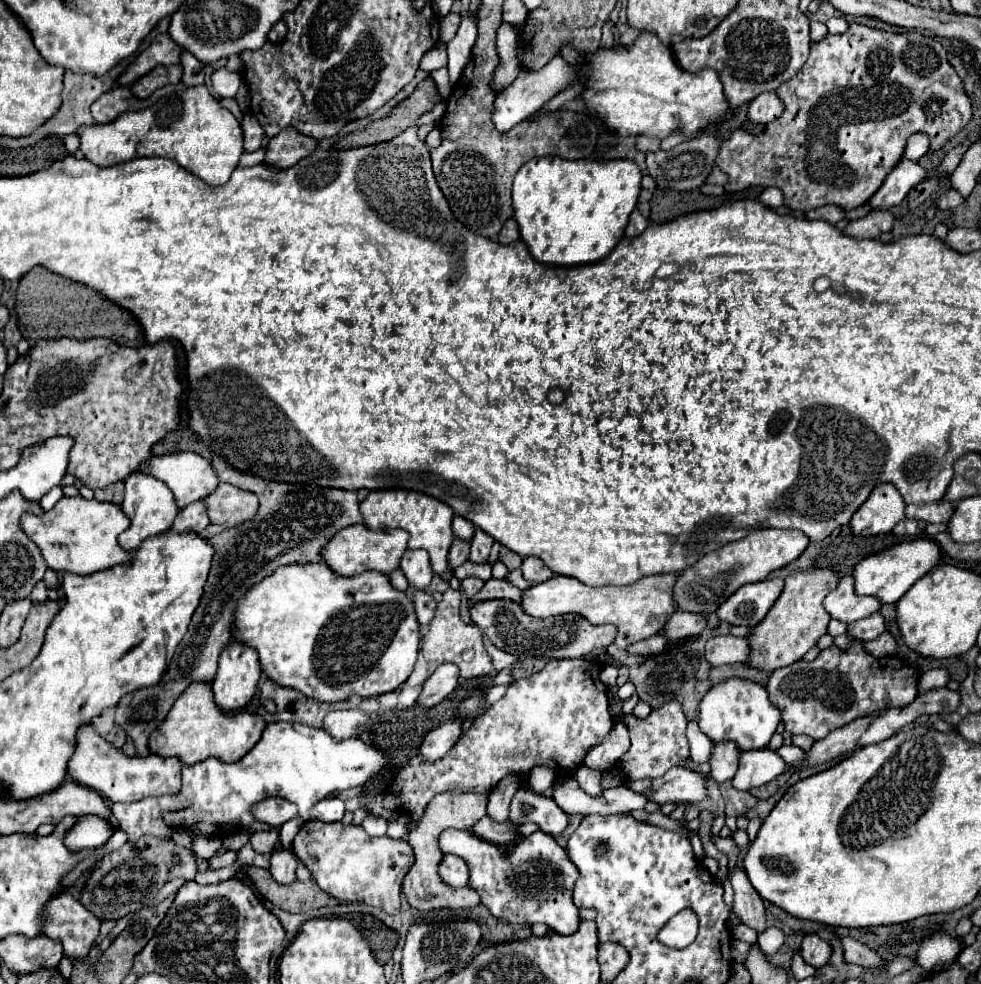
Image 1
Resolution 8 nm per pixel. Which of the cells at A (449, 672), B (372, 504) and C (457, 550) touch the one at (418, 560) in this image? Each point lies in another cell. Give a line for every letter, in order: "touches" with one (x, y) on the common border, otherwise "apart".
A: apart
B: touches (428, 556)
C: apart

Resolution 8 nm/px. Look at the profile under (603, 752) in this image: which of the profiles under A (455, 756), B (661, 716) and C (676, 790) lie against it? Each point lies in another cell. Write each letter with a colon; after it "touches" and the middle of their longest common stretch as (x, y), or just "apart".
A: touches (597, 742)
B: touches (629, 741)
C: apart

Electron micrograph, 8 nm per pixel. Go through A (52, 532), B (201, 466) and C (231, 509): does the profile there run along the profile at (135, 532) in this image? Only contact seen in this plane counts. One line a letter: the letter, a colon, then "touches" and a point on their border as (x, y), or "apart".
A: touches (125, 530)
B: touches (165, 485)
C: apart

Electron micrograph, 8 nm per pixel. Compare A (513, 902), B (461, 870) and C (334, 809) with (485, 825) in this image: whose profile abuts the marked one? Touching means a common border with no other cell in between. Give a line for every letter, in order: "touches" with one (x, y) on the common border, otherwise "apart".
A: touches (490, 841)
B: apart
C: apart

